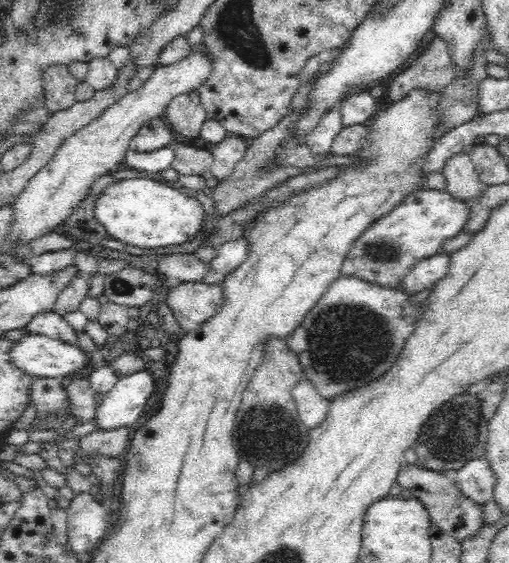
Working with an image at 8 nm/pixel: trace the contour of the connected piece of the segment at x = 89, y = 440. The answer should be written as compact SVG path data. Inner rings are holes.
M130 425L116 427L116 429L98 428L81 438L82 453L74 456L96 454L98 452L108 457L117 457L128 447L130 431L132 431Z

